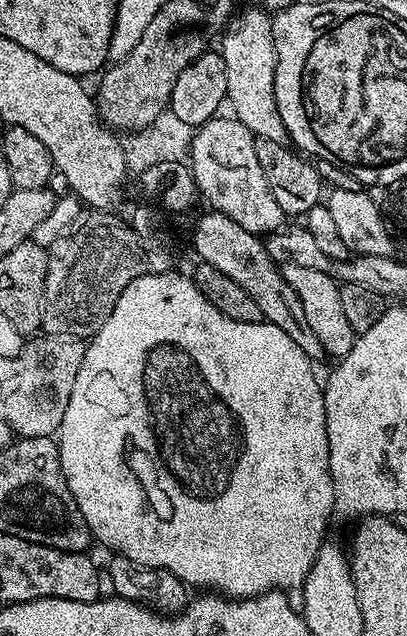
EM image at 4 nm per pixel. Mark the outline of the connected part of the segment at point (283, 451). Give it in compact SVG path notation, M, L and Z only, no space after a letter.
M179 270L170 272L144 271L142 276L138 276L136 280L129 282L129 286L125 286L125 290L121 290L121 298L117 298L117 306L113 306L113 314L109 314L105 326L101 326L101 330L97 330L97 334L86 341L86 346L85 358L81 362L81 370L77 373L77 382L73 382L73 394L69 394L69 406L65 410L65 418L61 418L57 443L59 446L59 465L65 474L65 482L77 502L77 510L81 510L81 514L89 526L92 537L98 543L100 540L105 547L112 548L110 551L114 555L129 558L146 568L165 570L177 577L178 580L183 581L184 585L190 586L192 589L194 589L193 587L199 588L195 590L210 590L212 593L222 594L228 598L249 600L252 596L263 596L266 592L288 590L287 588L302 589L303 582L307 579L309 570L317 558L319 547L325 543L326 536L323 535L326 534L327 523L330 522L331 516L333 517L335 512L335 491L329 470L329 438L327 437L327 423L325 422L323 384L321 380L315 377L316 365L305 354L305 350L301 350L301 346L297 346L297 342L293 342L293 338L289 338L289 334L285 334L285 330L281 330L281 326L266 322L230 320L221 310L217 310L217 306L213 306L213 302L209 298L205 298L205 294L201 294L201 290L190 275L182 276Z

